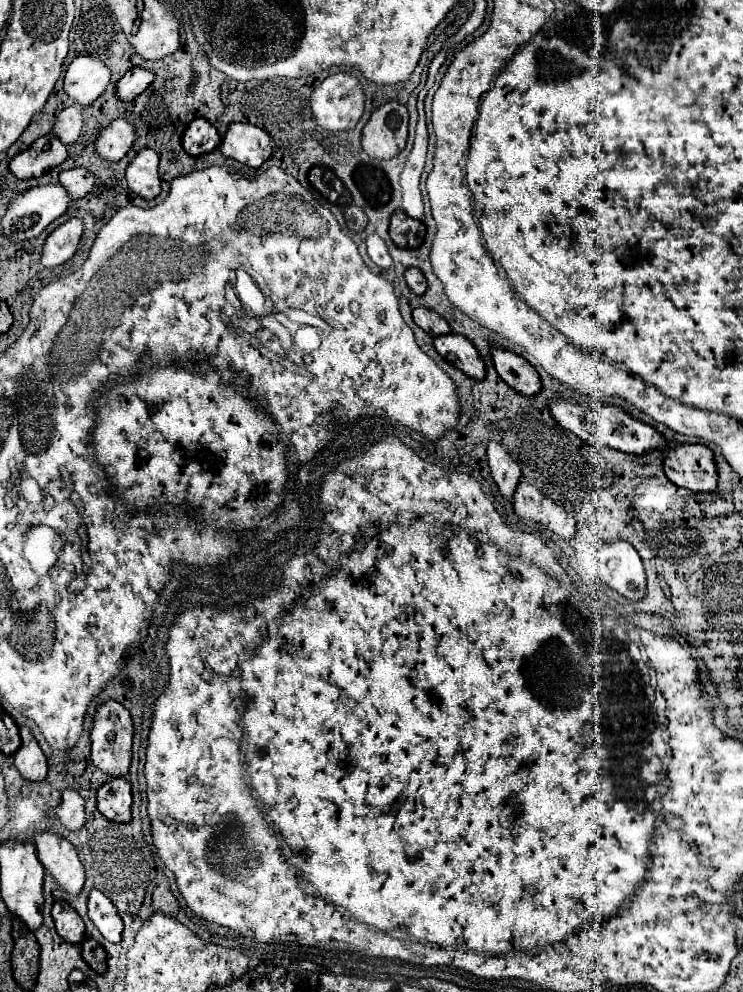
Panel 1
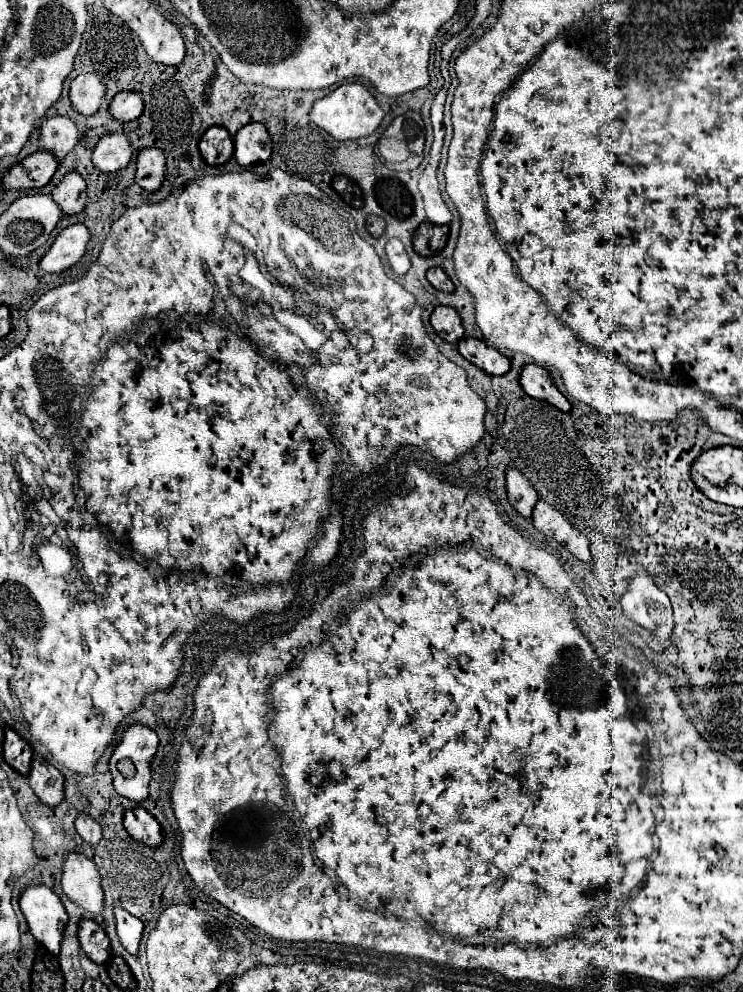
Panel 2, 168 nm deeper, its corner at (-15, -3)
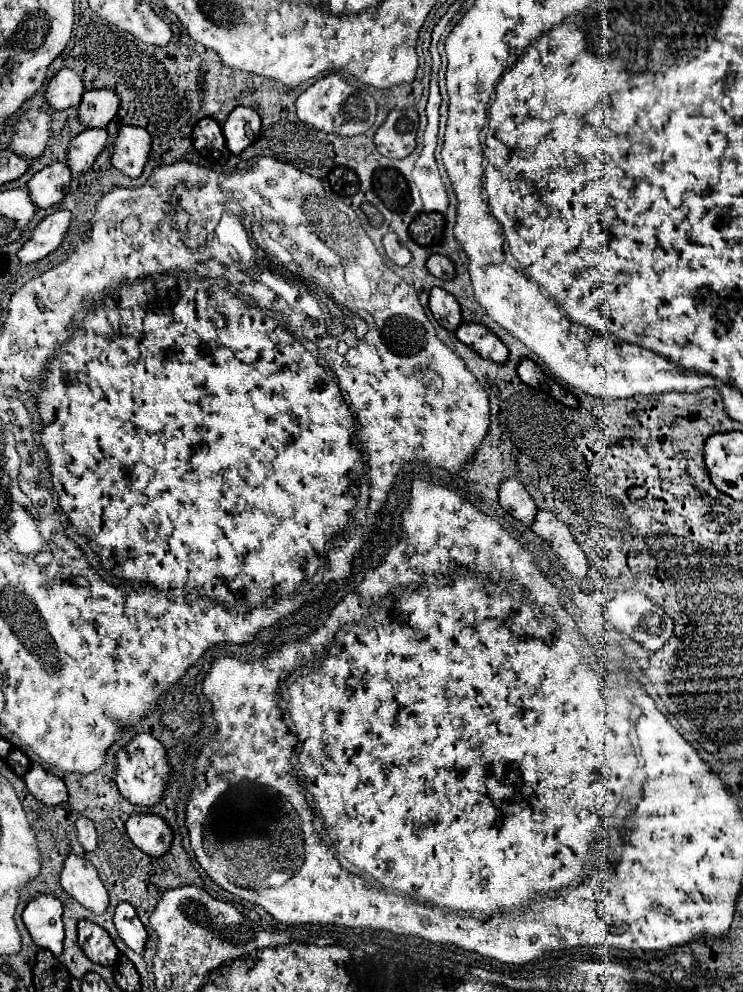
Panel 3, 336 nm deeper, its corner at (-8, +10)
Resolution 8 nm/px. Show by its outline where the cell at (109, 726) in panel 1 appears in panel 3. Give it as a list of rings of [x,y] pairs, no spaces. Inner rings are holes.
[[[150,733],[134,735],[128,745],[124,745],[116,751],[116,777],[114,777],[114,781],[118,785],[118,791],[130,803],[136,803],[142,807],[156,803],[164,793],[168,773],[170,773],[170,767],[166,761],[166,751],[164,751],[162,743],[158,739],[154,739]]]

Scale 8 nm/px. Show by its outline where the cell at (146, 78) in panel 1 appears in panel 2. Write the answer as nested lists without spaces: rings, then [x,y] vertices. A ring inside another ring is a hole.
[[[119,92],[109,104],[109,114],[121,124],[139,118],[141,110],[143,110],[143,100],[137,92]]]

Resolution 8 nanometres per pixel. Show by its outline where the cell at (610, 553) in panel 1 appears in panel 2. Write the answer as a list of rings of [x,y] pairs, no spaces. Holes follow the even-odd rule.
[[[637,574],[631,580],[627,594],[621,598],[623,614],[637,626],[649,630],[659,642],[669,640],[673,632],[671,602],[663,590],[659,590],[649,574]]]

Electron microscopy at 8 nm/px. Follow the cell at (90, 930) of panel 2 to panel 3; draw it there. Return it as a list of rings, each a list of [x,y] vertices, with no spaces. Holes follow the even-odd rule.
[[[92,921],[78,923],[78,945],[86,953],[92,963],[114,965],[118,957],[118,949],[112,943],[108,931]]]

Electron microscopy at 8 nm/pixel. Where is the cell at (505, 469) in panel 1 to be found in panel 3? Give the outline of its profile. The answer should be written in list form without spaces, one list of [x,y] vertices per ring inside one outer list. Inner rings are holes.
[[[508,477],[500,483],[500,505],[516,519],[520,519],[526,525],[532,525],[534,515],[538,511],[536,503],[532,501],[530,493],[526,491],[526,487],[516,479],[516,477]]]

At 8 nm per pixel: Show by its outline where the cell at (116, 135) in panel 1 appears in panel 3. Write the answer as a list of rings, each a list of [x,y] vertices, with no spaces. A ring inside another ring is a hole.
[[[84,129],[78,137],[70,141],[68,147],[68,161],[66,165],[72,171],[72,177],[88,171],[96,157],[104,151],[108,141],[106,129]]]

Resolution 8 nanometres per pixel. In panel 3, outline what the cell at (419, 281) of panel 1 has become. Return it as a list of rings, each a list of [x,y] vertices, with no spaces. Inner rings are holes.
[[[430,255],[428,263],[426,263],[428,271],[438,277],[438,279],[452,279],[454,277],[454,265],[448,257],[444,255]]]

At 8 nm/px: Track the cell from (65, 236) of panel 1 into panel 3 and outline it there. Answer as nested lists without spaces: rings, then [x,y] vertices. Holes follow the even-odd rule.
[[[56,211],[56,213],[48,215],[46,219],[42,219],[36,225],[32,237],[18,251],[20,263],[26,265],[32,261],[40,261],[48,253],[56,251],[70,227],[70,219],[72,219],[70,211]]]

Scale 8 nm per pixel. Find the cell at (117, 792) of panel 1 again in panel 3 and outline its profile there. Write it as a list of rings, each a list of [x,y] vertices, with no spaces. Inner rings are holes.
[[[150,813],[130,815],[126,821],[126,833],[140,851],[152,857],[164,855],[172,843],[172,831],[166,825],[166,821]]]

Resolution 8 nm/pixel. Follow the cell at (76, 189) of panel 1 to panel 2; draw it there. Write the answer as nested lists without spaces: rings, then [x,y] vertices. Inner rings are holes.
[[[69,172],[55,186],[55,190],[51,192],[51,198],[63,210],[63,214],[77,214],[85,208],[85,200],[87,200],[85,188],[87,188],[87,184],[85,184],[83,176],[77,172]]]

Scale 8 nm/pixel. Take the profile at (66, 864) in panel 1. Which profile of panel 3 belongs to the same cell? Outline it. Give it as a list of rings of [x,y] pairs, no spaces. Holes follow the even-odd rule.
[[[70,853],[60,873],[60,883],[68,895],[94,913],[104,913],[108,907],[108,891],[104,889],[96,867],[86,859]]]

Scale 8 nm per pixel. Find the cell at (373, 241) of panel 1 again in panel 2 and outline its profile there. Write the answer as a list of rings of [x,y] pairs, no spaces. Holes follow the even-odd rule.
[[[391,238],[387,242],[387,258],[389,258],[389,264],[391,264],[391,270],[395,274],[407,274],[407,270],[411,268],[411,262],[409,262],[409,256],[405,252],[405,246],[401,240],[397,238]]]

